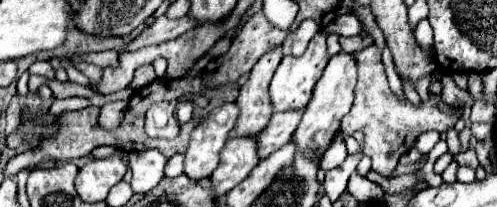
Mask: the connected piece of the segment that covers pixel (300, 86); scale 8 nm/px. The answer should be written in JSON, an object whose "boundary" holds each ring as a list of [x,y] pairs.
{"boundary":[[[320,29],[308,49],[304,51],[304,55],[300,57],[284,57],[282,63],[278,65],[274,77],[272,77],[272,83],[270,83],[270,97],[272,97],[272,105],[274,105],[274,111],[288,111],[288,109],[298,109],[298,107],[304,107],[310,97],[312,97],[312,89],[314,85],[318,83],[318,79],[322,77],[324,69],[326,69],[326,63],[328,63],[328,53],[326,53],[326,37],[328,33],[324,29]]]}

